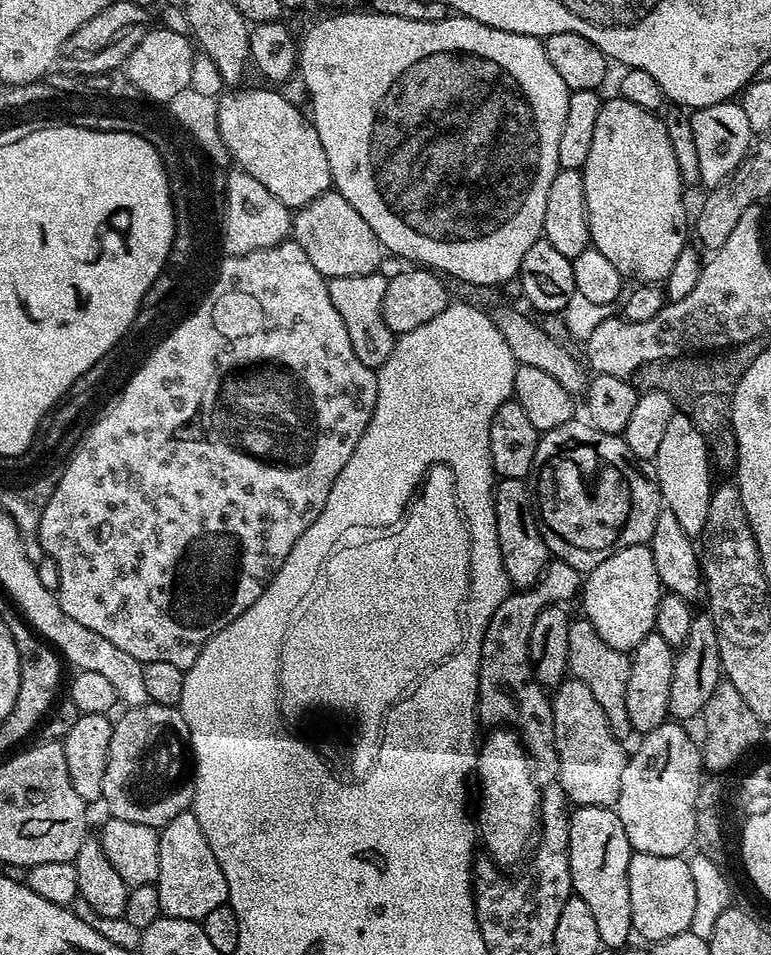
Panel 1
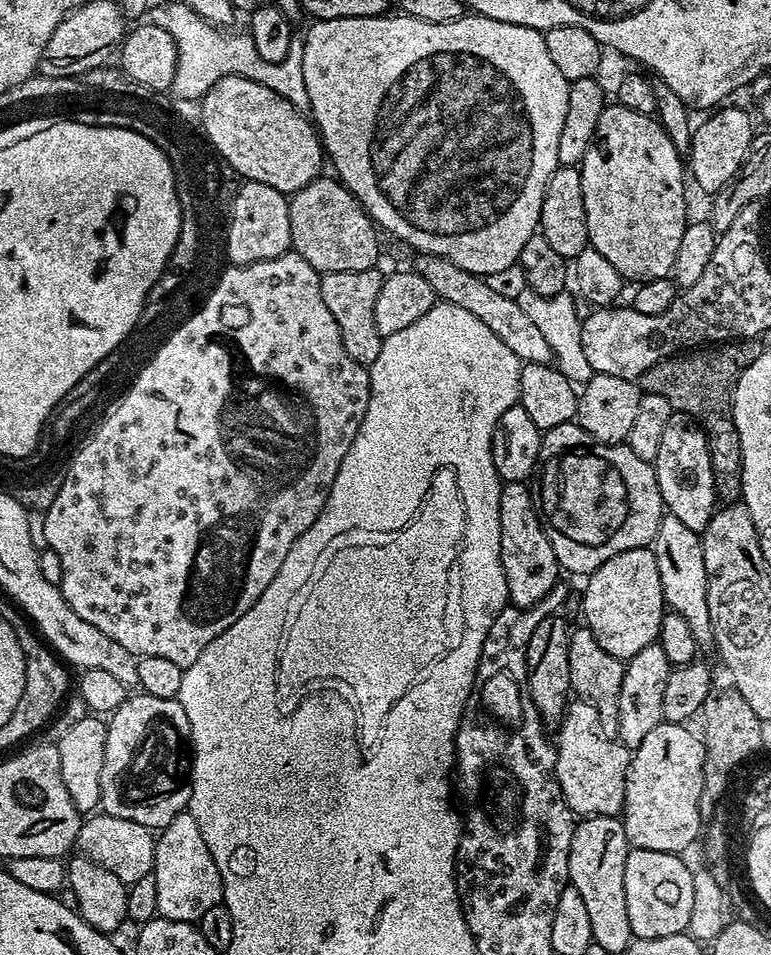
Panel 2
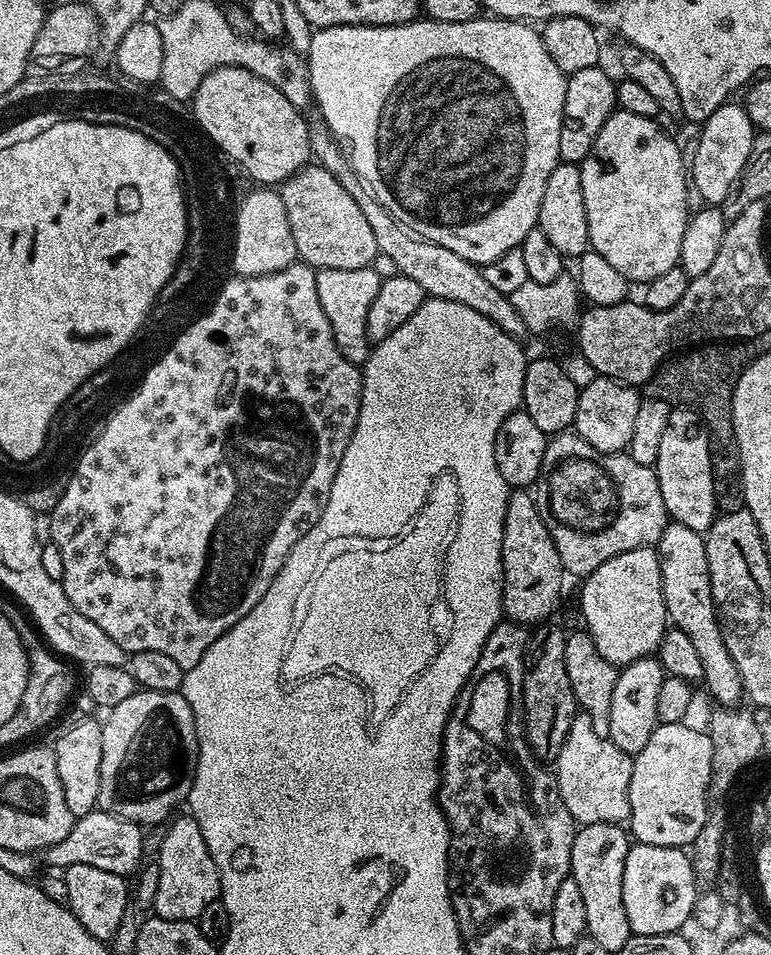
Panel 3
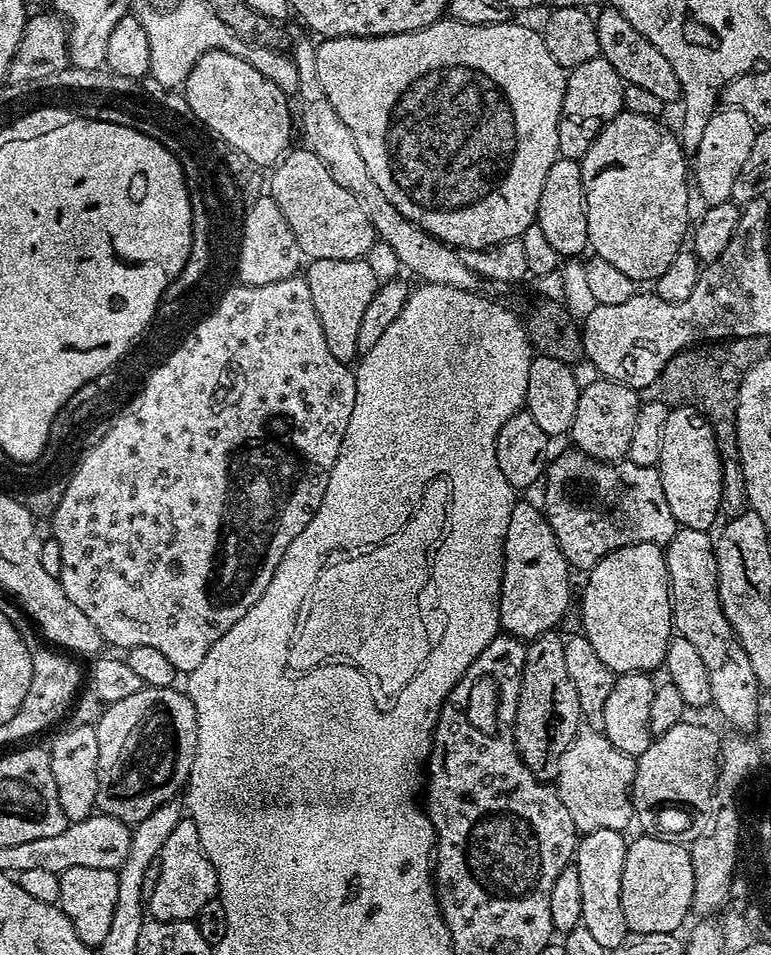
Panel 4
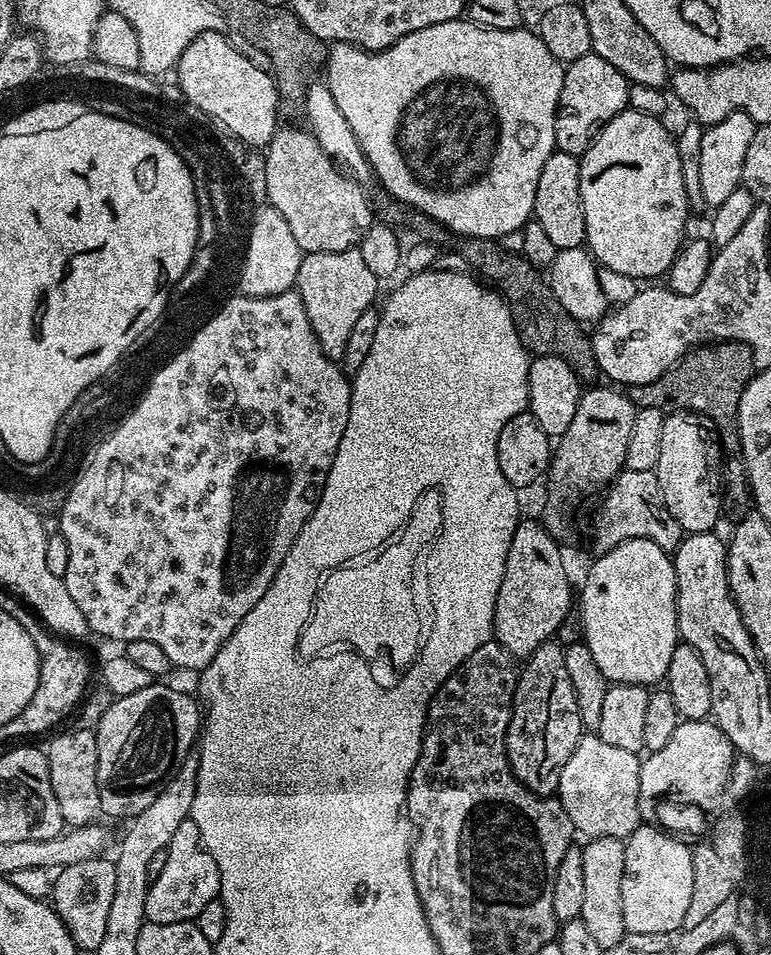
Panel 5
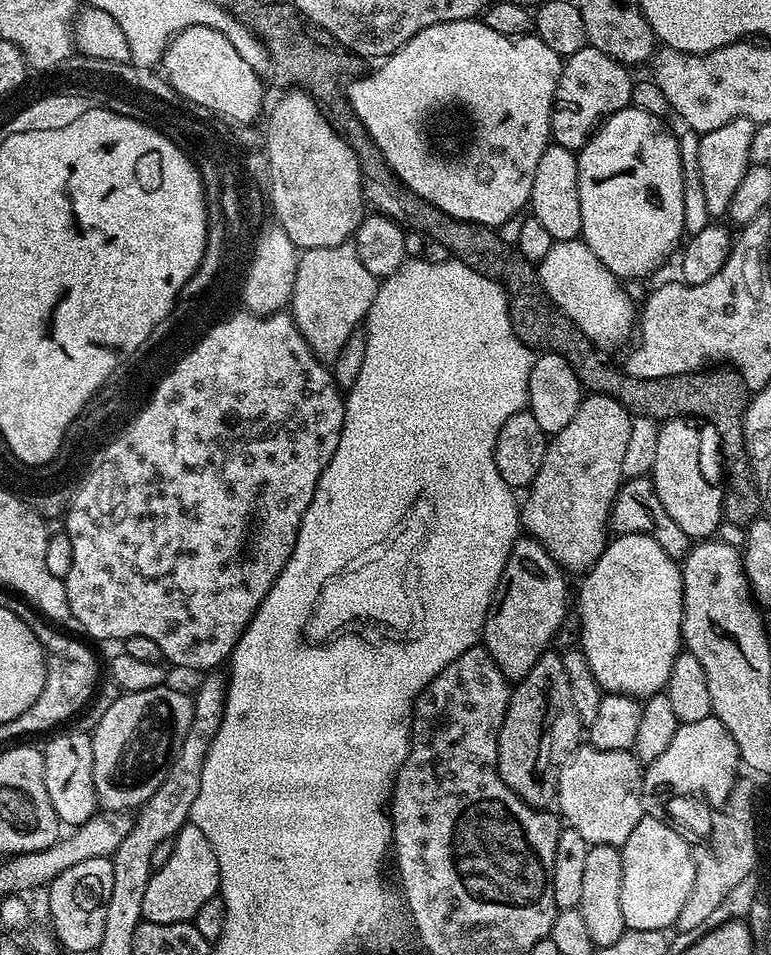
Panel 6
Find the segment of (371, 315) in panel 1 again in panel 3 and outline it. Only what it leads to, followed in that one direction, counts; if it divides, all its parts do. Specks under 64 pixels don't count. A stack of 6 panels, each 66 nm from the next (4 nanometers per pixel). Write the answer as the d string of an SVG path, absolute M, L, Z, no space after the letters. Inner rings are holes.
M371 266L344 270L321 268L316 273L316 281L318 302L322 302L326 318L330 318L330 330L334 330L334 342L338 342L342 358L354 365L363 366L370 351L370 341L366 334L366 314L370 314L370 302L374 302L374 294L378 294L380 276Z

